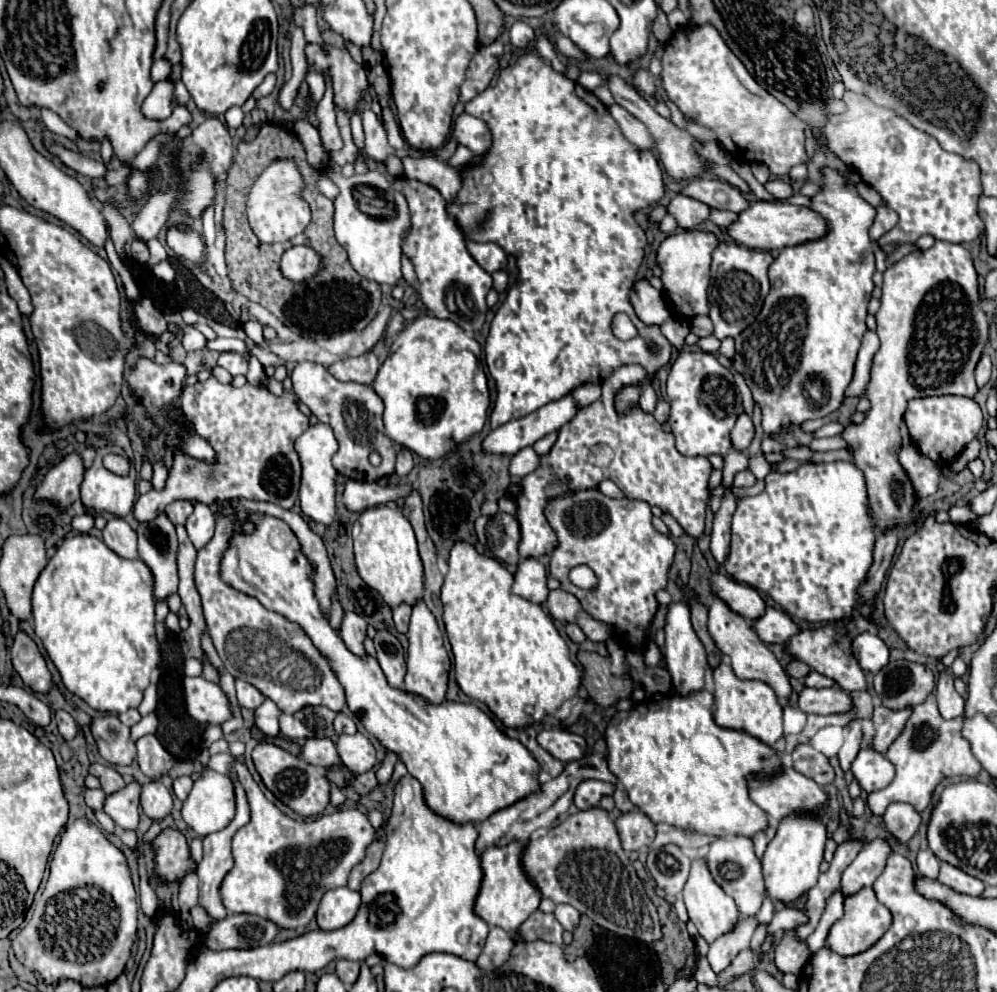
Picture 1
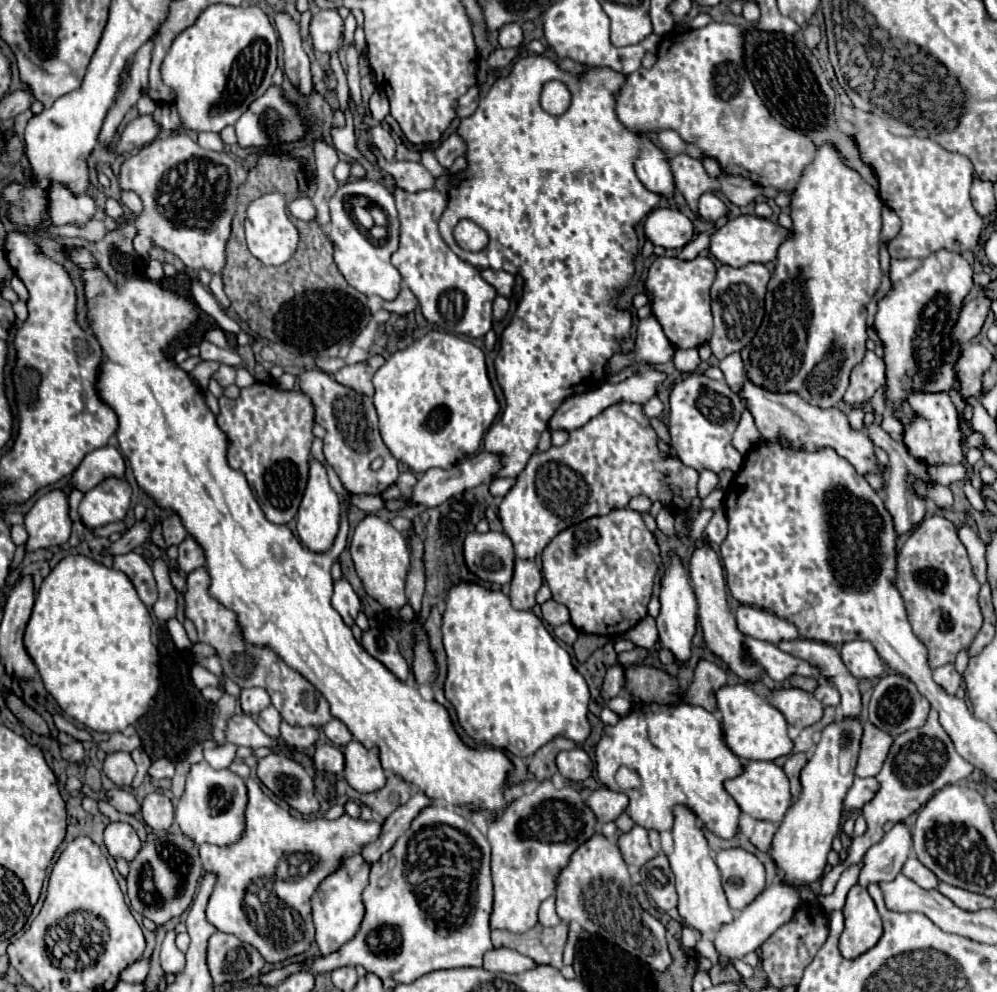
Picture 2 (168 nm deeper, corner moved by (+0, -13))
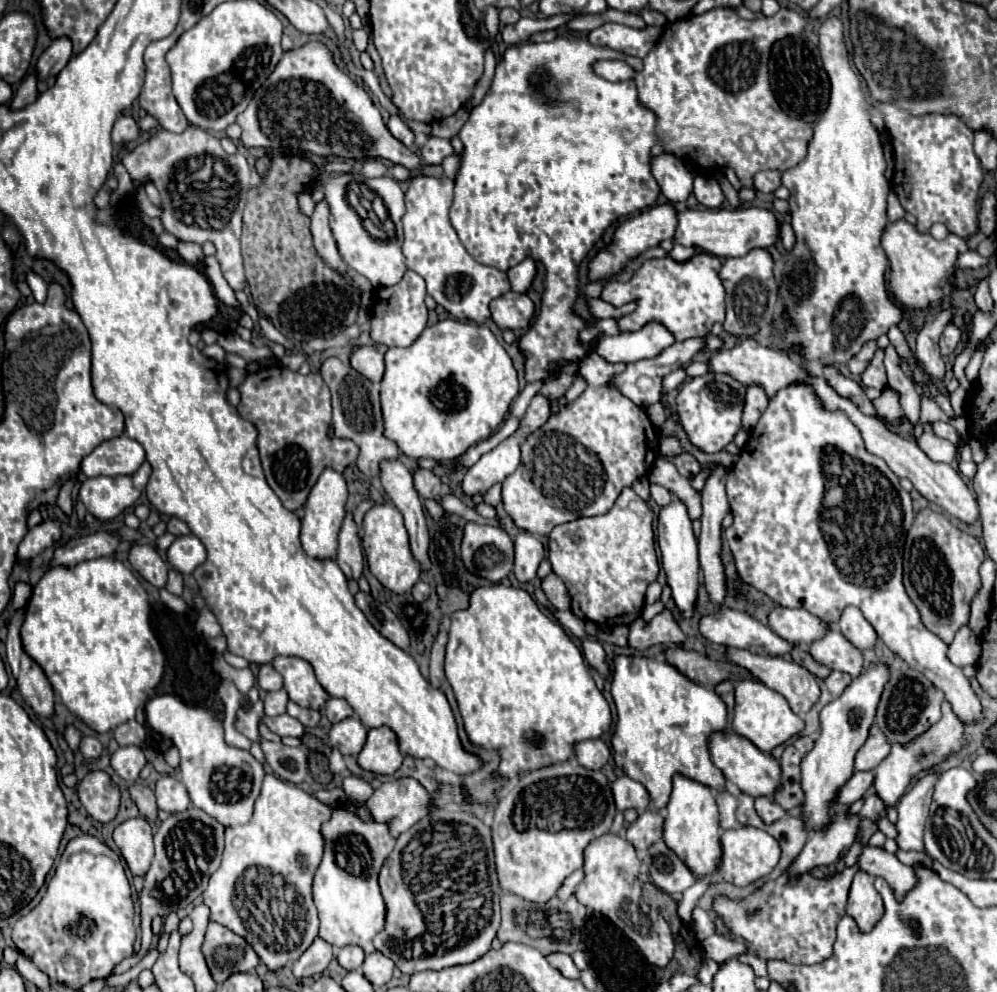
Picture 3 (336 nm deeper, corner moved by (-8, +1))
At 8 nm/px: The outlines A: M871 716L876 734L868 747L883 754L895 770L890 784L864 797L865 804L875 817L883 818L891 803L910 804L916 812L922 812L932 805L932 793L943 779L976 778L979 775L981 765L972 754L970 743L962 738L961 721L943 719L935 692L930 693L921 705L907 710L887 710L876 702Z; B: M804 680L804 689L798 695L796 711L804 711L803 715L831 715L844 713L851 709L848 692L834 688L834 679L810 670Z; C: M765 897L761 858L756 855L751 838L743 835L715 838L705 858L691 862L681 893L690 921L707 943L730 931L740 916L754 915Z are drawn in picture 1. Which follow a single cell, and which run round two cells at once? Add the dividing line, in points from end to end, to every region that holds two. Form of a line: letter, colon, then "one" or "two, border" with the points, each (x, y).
A: two, border (912, 708), (901, 731), (883, 754)
B: two, border (804, 686), (819, 687), (833, 686)
C: two, border (705, 858), (706, 866), (713, 880), (733, 900), (737, 911), (741, 915)

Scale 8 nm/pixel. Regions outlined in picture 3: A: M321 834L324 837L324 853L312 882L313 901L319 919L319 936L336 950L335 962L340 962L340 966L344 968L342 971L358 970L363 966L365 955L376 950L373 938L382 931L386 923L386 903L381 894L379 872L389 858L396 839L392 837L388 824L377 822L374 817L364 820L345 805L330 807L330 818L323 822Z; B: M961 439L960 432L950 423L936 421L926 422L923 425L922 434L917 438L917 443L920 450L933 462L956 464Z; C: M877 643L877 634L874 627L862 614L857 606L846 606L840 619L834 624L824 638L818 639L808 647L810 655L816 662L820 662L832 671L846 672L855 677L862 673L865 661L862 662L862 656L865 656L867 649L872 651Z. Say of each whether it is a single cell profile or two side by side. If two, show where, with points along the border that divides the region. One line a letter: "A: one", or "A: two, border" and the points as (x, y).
A: two, border (336, 950), (344, 945), (357, 944), (365, 954)
B: two, border (933, 423), (931, 428), (939, 437), (945, 438), (957, 446)
C: two, border (834, 628), (849, 641), (864, 653)

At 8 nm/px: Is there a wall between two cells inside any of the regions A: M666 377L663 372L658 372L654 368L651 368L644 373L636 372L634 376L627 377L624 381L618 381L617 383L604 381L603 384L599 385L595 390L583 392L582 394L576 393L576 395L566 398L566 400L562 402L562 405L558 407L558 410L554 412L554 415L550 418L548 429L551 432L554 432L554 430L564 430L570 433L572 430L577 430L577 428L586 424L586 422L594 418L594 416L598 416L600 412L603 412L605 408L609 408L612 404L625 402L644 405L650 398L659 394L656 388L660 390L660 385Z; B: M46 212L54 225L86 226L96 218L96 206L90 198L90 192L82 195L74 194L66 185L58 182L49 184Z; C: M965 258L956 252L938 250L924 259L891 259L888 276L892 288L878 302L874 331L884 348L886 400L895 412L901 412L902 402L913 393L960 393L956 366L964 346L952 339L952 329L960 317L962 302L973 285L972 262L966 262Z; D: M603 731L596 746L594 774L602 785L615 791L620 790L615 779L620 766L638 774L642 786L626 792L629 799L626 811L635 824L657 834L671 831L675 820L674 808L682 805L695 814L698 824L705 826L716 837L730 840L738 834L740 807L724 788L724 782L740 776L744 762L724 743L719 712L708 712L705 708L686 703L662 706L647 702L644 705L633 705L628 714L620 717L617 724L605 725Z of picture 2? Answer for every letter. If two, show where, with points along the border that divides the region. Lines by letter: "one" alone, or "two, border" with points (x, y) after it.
A: one
B: one
C: one
D: one

